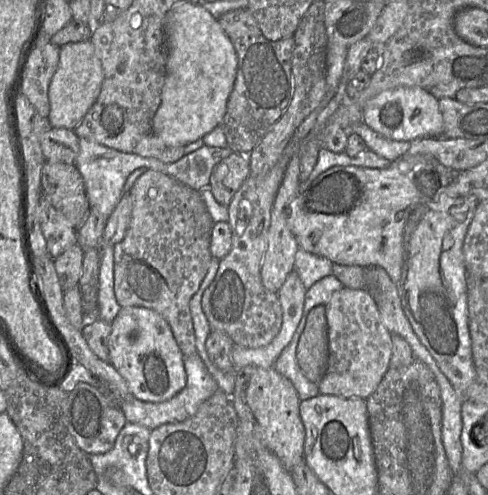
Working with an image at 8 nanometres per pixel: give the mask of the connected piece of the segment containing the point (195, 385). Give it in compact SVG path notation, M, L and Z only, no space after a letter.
M197 353L184 357L184 369L186 374L185 386L175 396L166 401L145 402L131 397L117 398L113 403L117 404L123 411L127 422L144 426L151 431L162 424L182 422L193 416L200 405L218 390L216 381Z

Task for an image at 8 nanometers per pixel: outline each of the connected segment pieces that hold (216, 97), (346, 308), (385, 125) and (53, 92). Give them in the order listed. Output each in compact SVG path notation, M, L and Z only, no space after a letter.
M198 1L174 4L164 18L163 29L167 43L166 77L161 103L152 120L152 132L169 147L185 147L221 125L236 79L238 58L217 19Z
M343 287L325 305L328 327L328 364L317 384L319 392L343 398L367 399L390 367L391 333L384 326L377 305L365 289Z
M400 87L379 93L364 105L362 122L386 138L408 142L424 137L441 137L444 127L438 100L419 87Z
M90 40L60 46L57 69L51 79L48 97L49 121L54 128L74 130L97 100L103 82L101 61Z

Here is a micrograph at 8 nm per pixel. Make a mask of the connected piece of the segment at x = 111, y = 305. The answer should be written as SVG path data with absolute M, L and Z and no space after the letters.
M114 246L102 249L98 290L98 318L112 323L121 306L114 292Z

